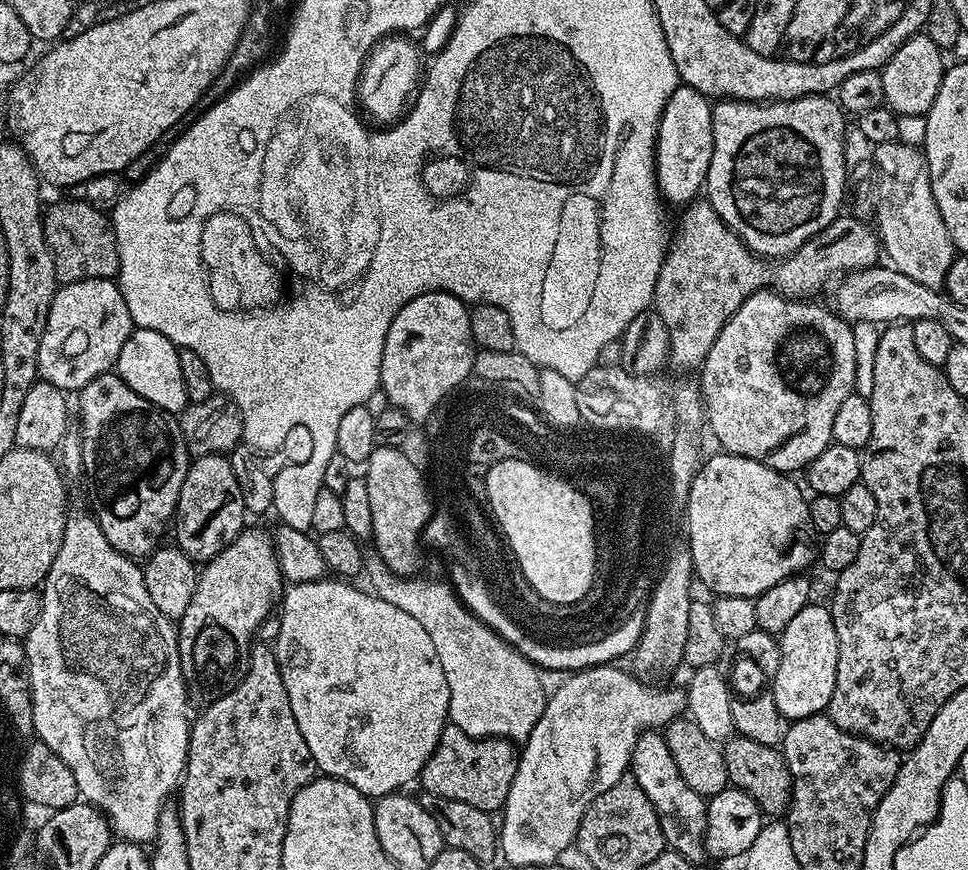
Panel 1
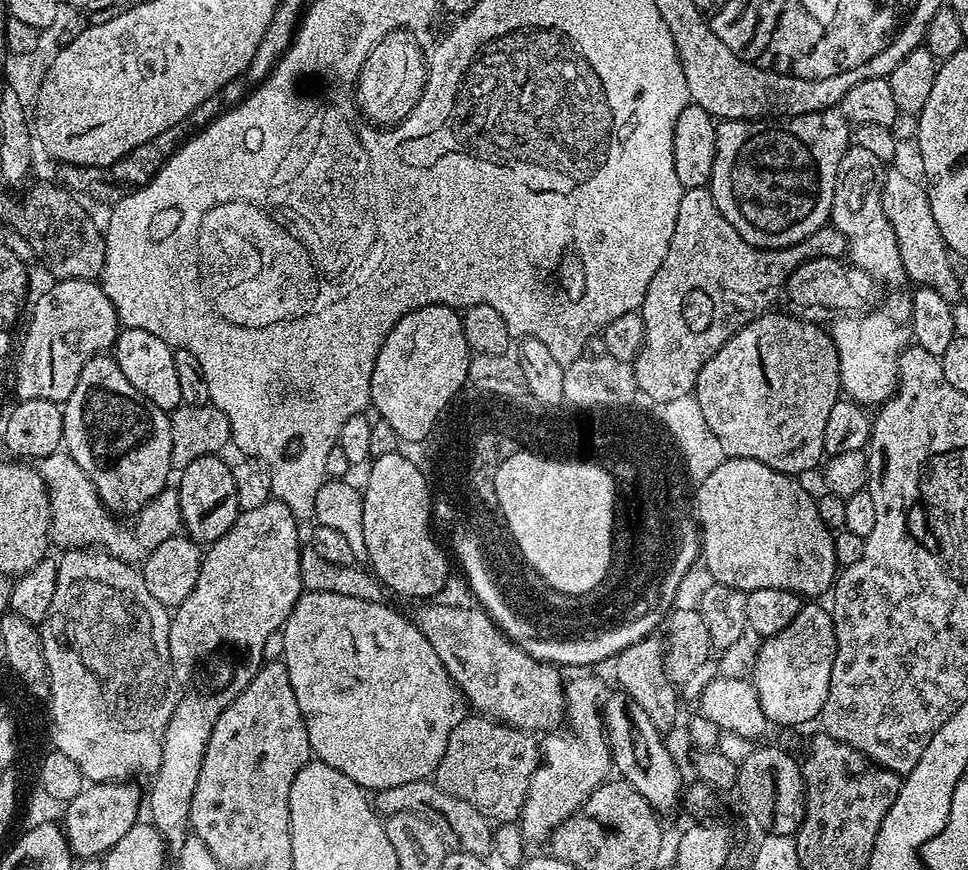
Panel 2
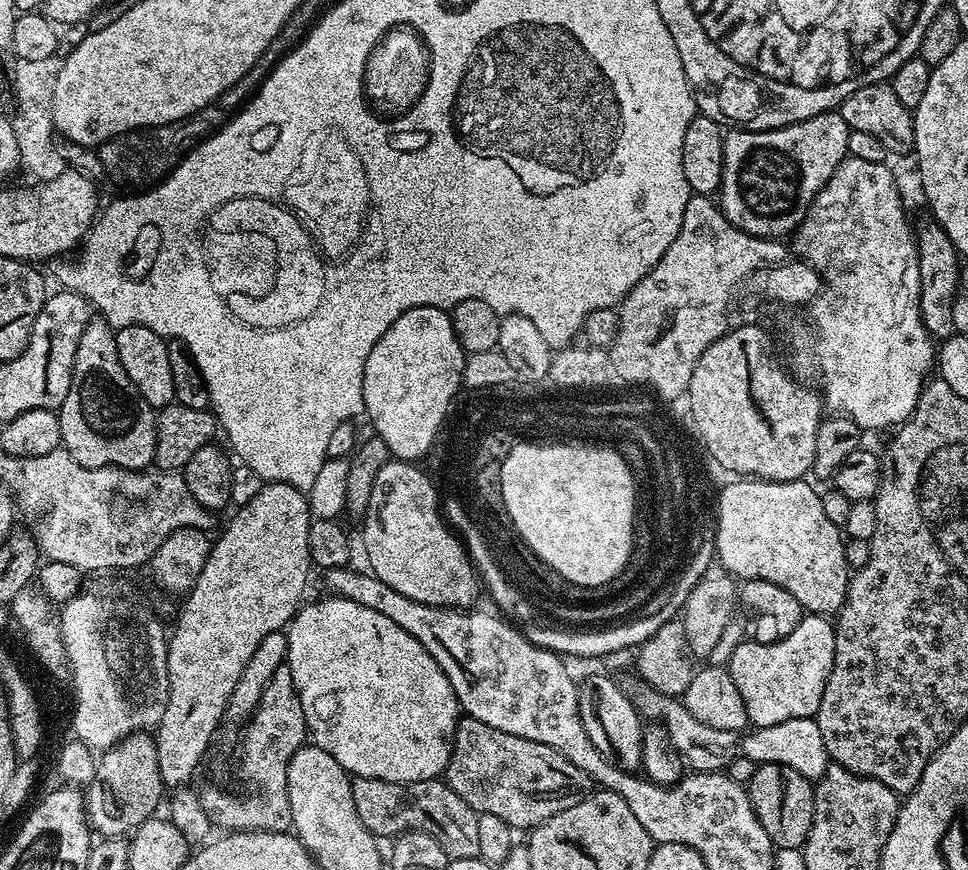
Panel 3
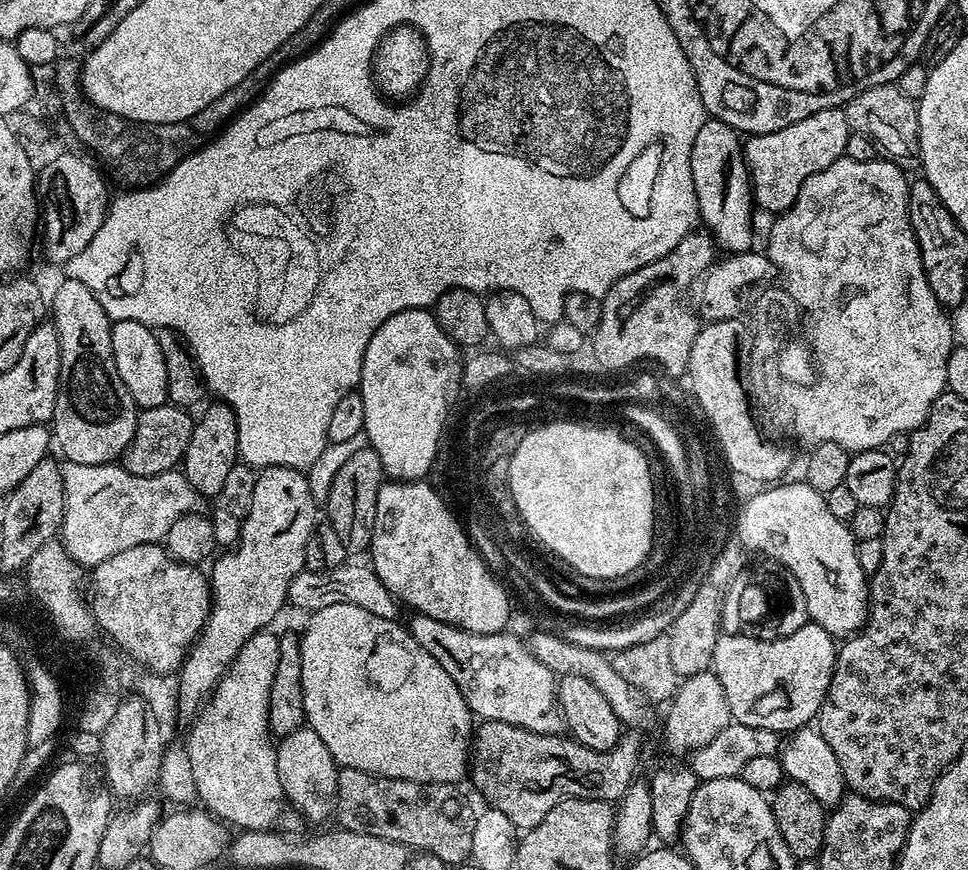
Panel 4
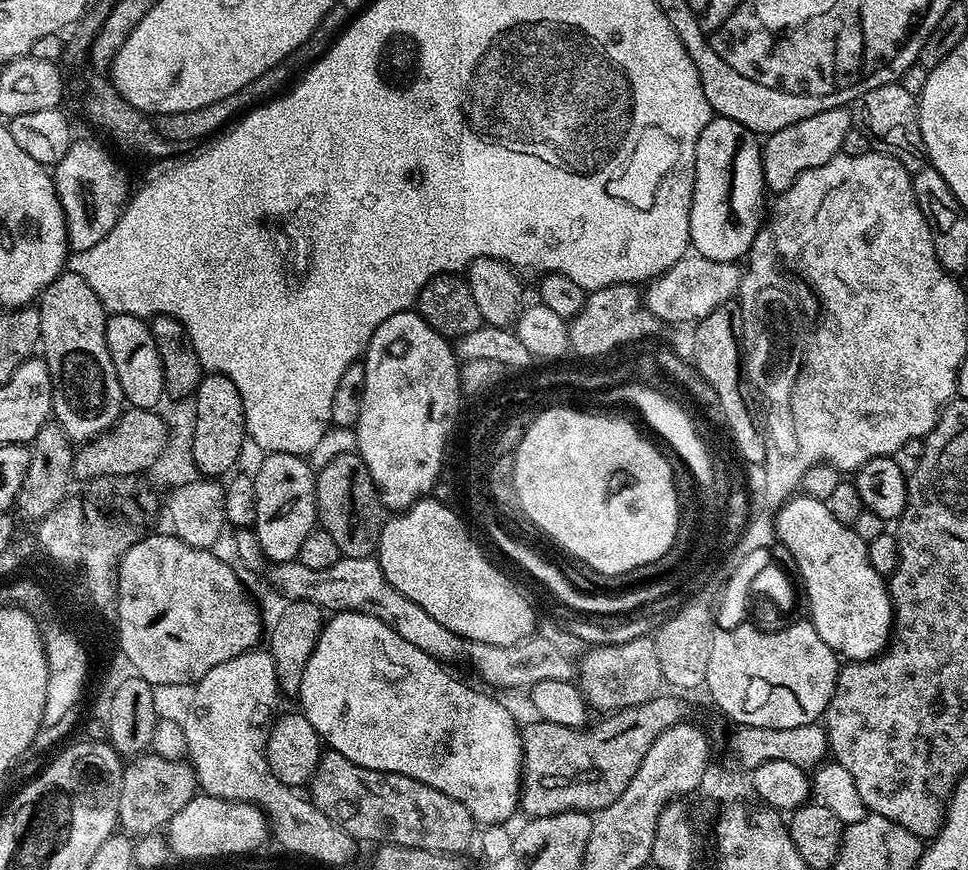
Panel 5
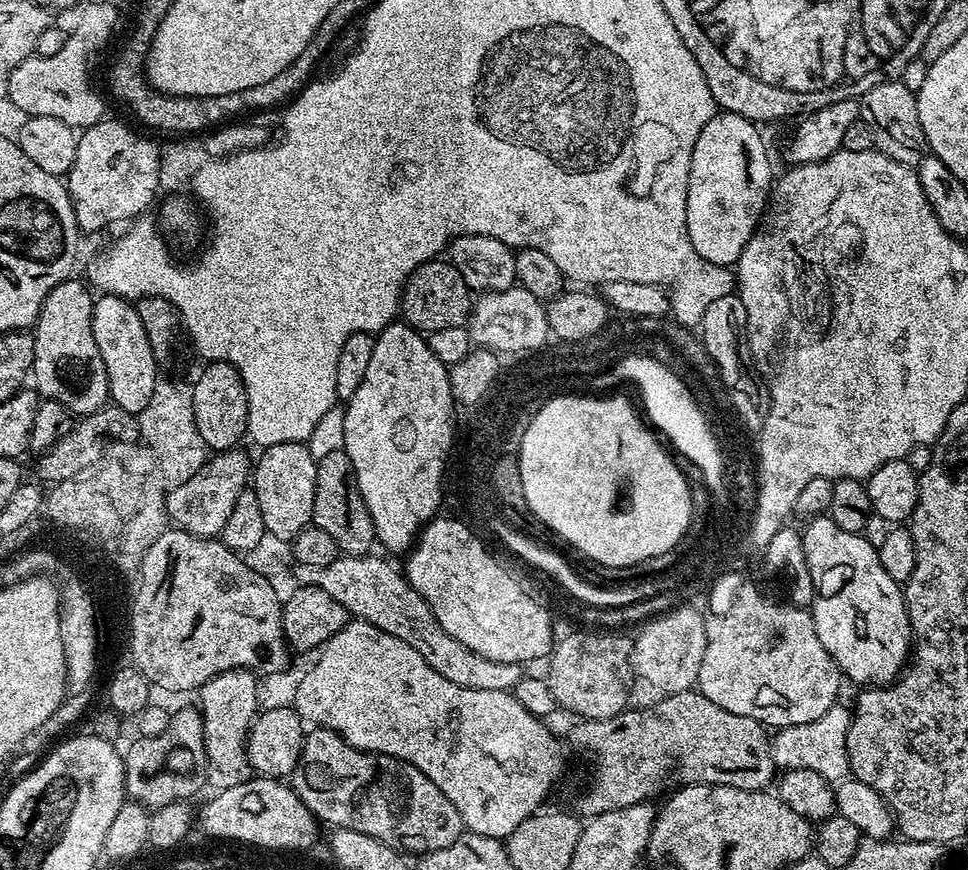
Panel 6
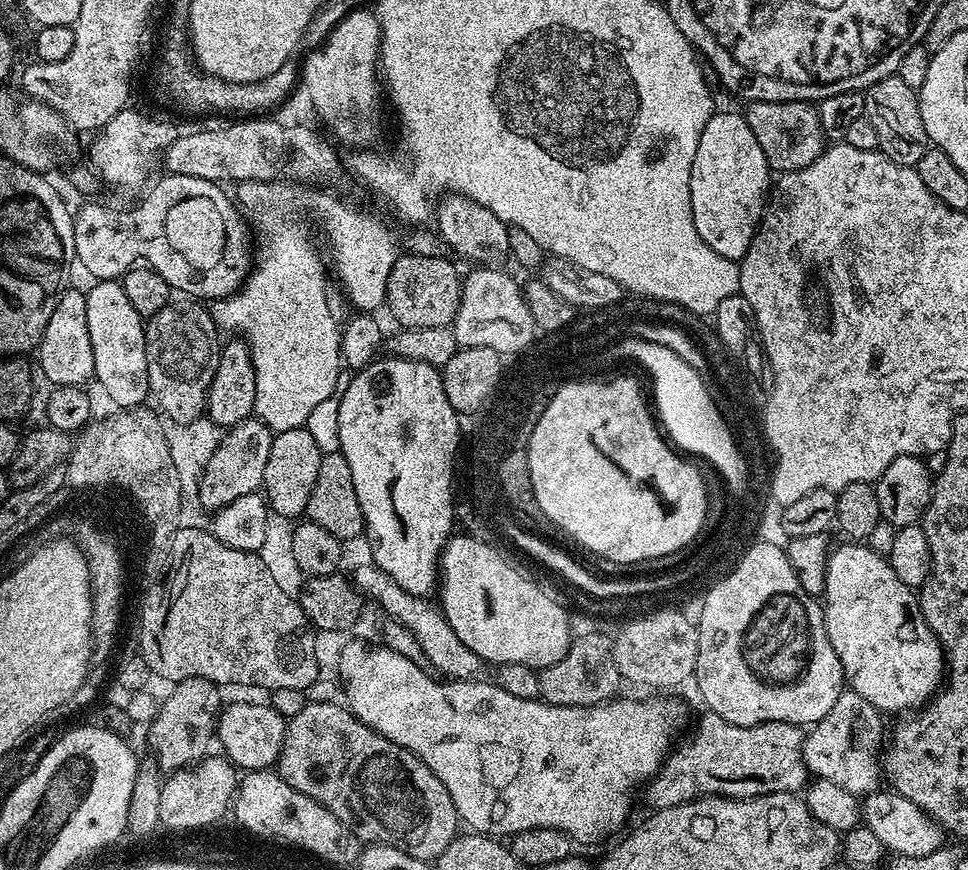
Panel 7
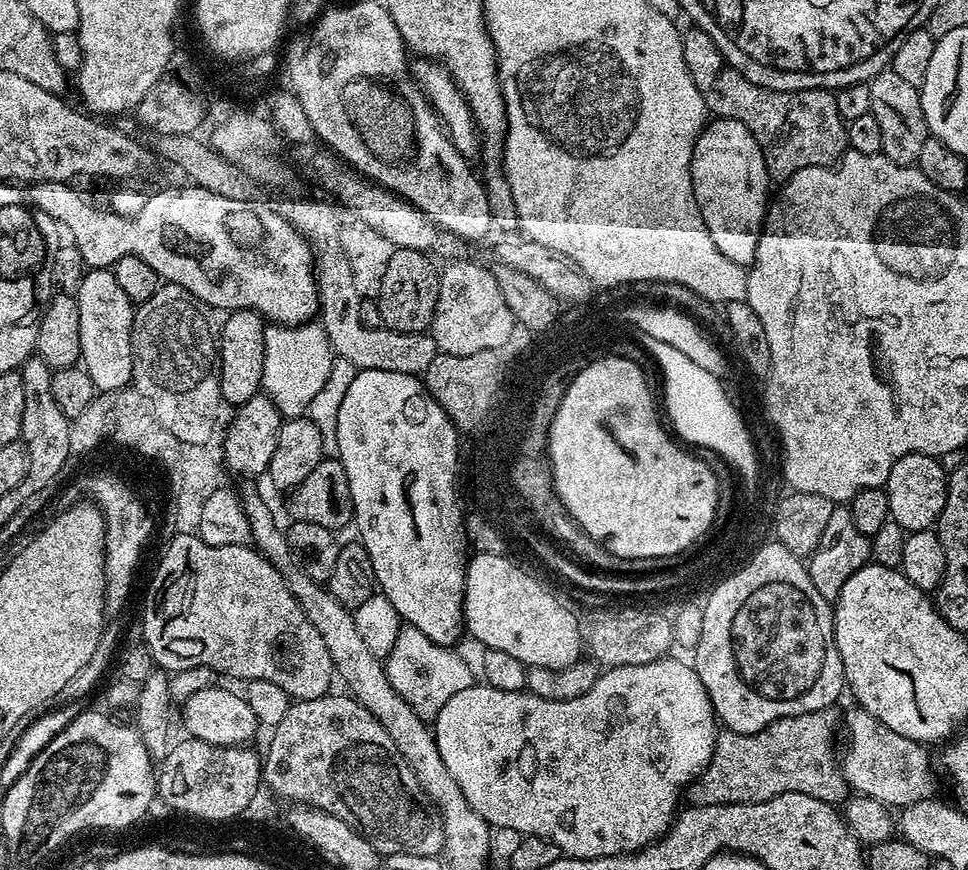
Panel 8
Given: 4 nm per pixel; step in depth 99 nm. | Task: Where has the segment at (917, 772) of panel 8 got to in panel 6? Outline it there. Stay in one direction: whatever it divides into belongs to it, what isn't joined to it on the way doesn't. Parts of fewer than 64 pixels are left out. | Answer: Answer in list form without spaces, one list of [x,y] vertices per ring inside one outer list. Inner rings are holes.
[[[837,702],[822,714],[822,718],[814,718],[814,722],[806,722],[798,726],[786,726],[779,729],[771,737],[772,757],[777,769],[814,770],[814,774],[822,774],[829,782],[839,782],[849,775],[848,747],[846,738],[852,721],[851,711]]]

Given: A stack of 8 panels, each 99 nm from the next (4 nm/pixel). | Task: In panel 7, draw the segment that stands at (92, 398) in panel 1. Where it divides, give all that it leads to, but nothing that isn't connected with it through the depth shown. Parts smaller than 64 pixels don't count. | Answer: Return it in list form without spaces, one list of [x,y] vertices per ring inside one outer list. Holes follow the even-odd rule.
[[[76,288],[70,289],[69,292],[63,292],[64,291],[61,291],[59,295],[55,297],[54,303],[52,305],[52,312],[50,315],[48,315],[48,321],[44,327],[44,332],[40,336],[40,343],[38,345],[38,353],[40,352],[40,368],[38,364],[38,372],[39,375],[41,372],[41,374],[49,380],[47,383],[52,386],[58,384],[61,384],[62,386],[84,386],[87,385],[87,380],[91,381],[96,375],[96,371],[94,370],[94,352],[90,346],[90,330],[86,326],[86,295],[83,291],[79,292],[79,290]]]

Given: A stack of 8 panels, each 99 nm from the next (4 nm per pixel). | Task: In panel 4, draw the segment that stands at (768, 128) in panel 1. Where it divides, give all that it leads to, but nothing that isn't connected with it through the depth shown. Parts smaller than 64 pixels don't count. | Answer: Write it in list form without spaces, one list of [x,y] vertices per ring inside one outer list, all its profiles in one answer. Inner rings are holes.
[[[843,107],[818,110],[794,126],[782,126],[770,134],[748,136],[743,141],[744,160],[748,164],[748,179],[752,185],[752,198],[757,209],[765,208],[779,214],[794,206],[802,182],[818,170],[826,170],[835,160],[841,159],[846,150],[850,129]]]

